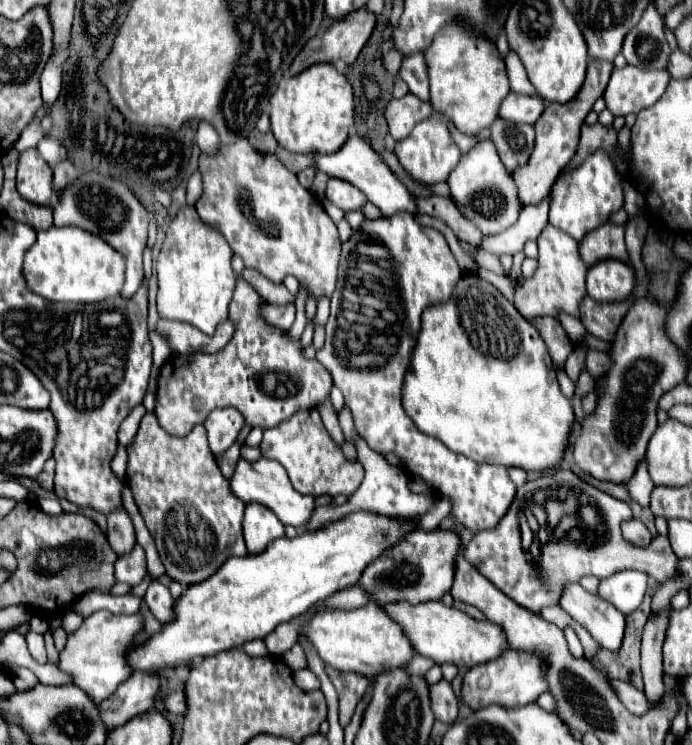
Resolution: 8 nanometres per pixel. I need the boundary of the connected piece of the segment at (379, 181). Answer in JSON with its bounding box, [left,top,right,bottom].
[313,135,415,217]

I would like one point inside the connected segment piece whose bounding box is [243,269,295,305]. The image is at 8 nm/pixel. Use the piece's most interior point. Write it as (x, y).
(275, 293)

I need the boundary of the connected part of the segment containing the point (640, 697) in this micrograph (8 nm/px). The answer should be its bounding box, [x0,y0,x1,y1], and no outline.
[613,679,659,715]

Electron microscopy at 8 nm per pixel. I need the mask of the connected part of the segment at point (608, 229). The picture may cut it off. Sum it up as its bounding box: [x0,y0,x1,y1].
[579,223,629,267]

